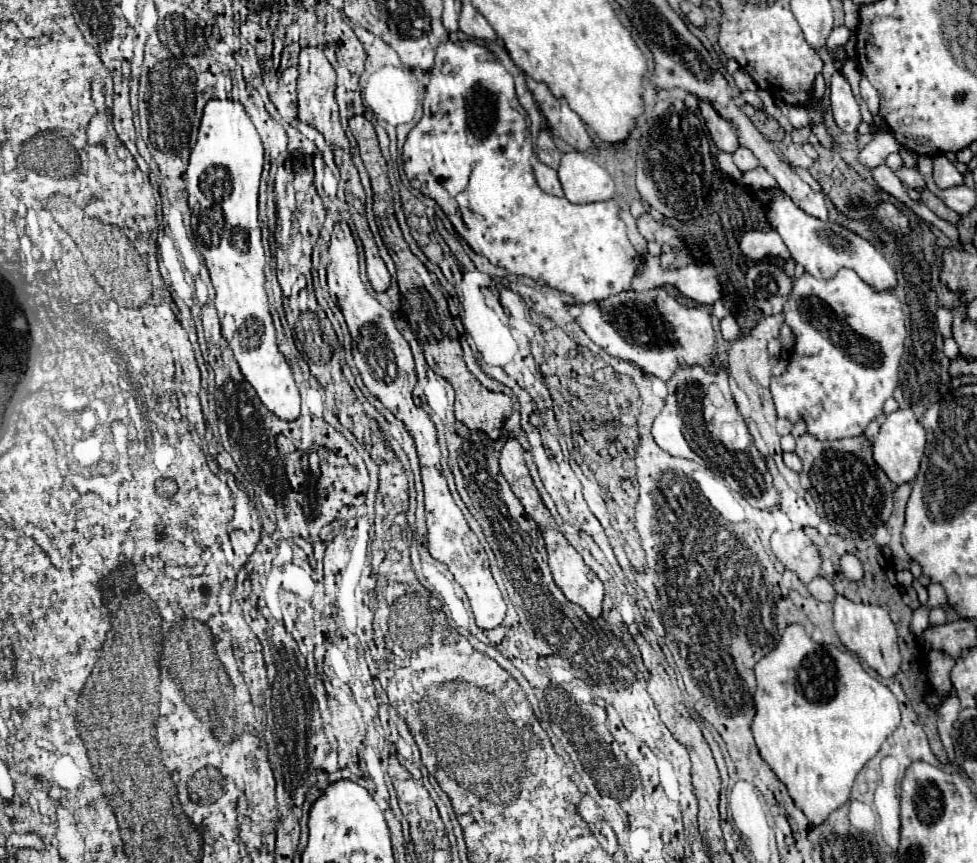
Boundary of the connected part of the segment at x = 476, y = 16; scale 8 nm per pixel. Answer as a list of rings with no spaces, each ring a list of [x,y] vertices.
[[[468,1],[462,3],[462,13],[460,13],[458,25],[460,25],[460,31],[472,39],[476,37],[482,41],[496,41],[496,31],[488,25],[488,21]]]

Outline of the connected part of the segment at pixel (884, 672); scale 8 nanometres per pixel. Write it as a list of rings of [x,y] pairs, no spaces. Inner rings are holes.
[[[836,595],[834,601],[834,627],[840,635],[840,641],[846,645],[848,651],[856,653],[860,659],[866,661],[868,667],[872,667],[880,677],[894,677],[900,663],[900,651],[898,651],[898,635],[896,627],[890,619],[890,615],[876,605],[864,605],[854,603],[842,595]]]

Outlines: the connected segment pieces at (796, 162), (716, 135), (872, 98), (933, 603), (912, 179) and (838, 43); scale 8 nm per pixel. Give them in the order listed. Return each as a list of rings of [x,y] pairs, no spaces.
[[[790,143],[788,149],[786,149],[786,159],[794,165],[794,167],[802,167],[802,169],[812,169],[814,161],[802,151],[802,145],[796,145],[796,143]]]
[[[700,101],[700,113],[706,121],[706,127],[710,131],[710,137],[712,141],[716,143],[716,147],[724,153],[734,153],[736,147],[738,147],[738,137],[732,129],[732,125],[728,121],[724,121],[710,103],[706,101]]]
[[[864,75],[860,79],[860,95],[862,95],[862,101],[868,105],[870,113],[876,115],[878,113],[878,93],[876,93],[876,89],[870,85],[870,81]]]
[[[930,583],[930,585],[928,585],[928,609],[938,607],[938,605],[942,605],[944,601],[946,601],[944,589],[942,589],[938,583]]]
[[[898,169],[898,171],[894,171],[896,173],[896,177],[906,185],[906,187],[912,187],[912,189],[918,189],[918,187],[924,187],[924,185],[920,185],[922,183],[922,175],[918,173],[918,169]]]
[[[834,27],[834,31],[832,31],[830,37],[826,39],[828,53],[834,57],[834,55],[836,55],[836,49],[838,49],[838,47],[844,47],[846,41],[848,41],[848,29],[846,29],[846,27]]]

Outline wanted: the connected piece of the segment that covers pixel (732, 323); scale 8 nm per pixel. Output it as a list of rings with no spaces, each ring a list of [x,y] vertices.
[[[726,315],[722,321],[720,321],[720,331],[722,331],[722,337],[726,341],[734,341],[738,335],[740,335],[740,327],[734,319],[734,315]]]

